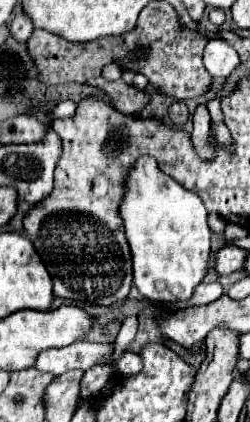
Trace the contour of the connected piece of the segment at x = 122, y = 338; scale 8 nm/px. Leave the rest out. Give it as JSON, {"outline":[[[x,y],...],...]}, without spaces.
{"outline":[[[127,317],[120,328],[115,341],[114,353],[112,356],[112,364],[116,363],[121,355],[128,349],[130,343],[136,336],[138,331],[138,317]]]}

